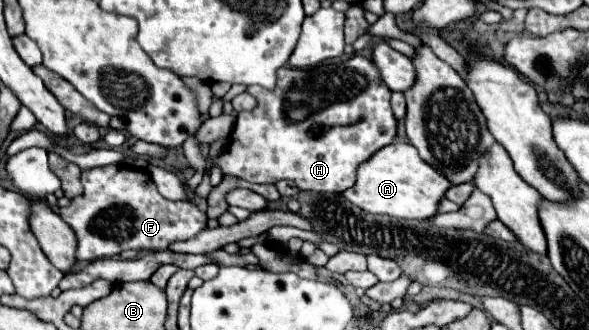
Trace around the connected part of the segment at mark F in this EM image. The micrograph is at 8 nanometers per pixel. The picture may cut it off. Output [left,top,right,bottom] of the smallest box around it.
[58,165,206,261]

